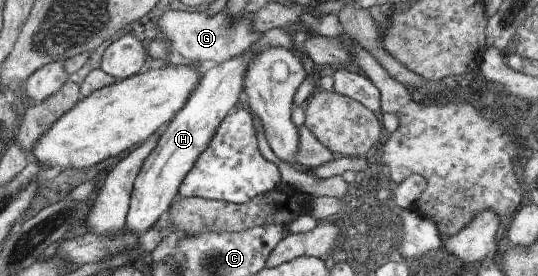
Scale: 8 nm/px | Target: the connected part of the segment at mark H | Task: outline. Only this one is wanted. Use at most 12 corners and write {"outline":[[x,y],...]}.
{"outline":[[263,32],[207,71],[161,130],[134,183],[124,228],[142,236],[243,91],[252,59],[294,50],[296,32]]}

